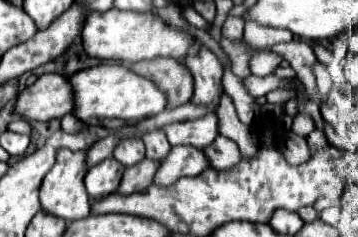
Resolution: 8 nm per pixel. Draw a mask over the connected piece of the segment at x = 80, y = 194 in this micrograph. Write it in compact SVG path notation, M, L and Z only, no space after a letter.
M57 149L55 165L51 171L45 175L41 183L41 207L43 211L57 215L61 219L73 221L73 219L83 219L89 215L89 195L83 185L83 177L87 173L87 151L69 151L69 149Z

